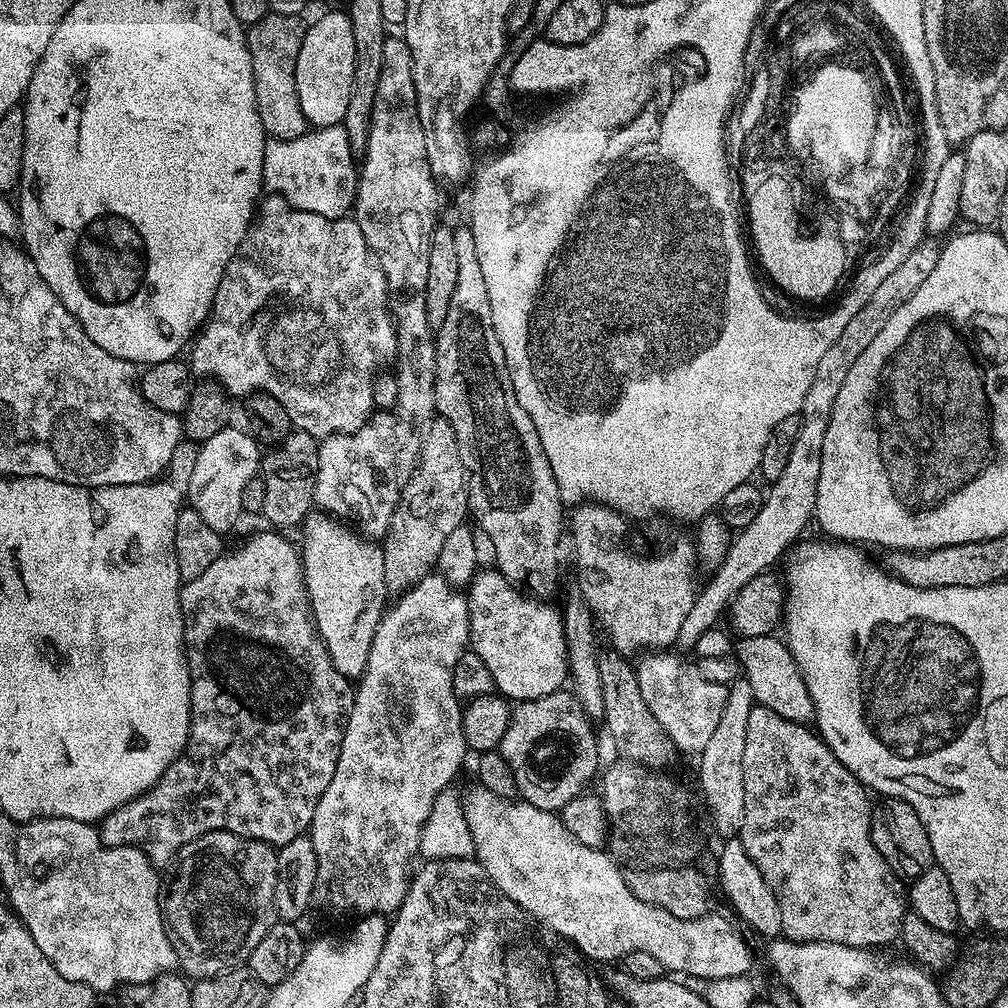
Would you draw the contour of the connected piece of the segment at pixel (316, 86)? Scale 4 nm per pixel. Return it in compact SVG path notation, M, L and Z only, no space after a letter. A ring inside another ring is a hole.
M347 11L324 12L304 29L302 50L298 50L296 85L302 114L313 129L342 124L354 90L354 29Z

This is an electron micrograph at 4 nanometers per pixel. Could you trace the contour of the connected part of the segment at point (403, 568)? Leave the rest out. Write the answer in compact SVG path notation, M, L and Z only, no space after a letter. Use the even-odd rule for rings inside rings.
M437 418L428 427L428 433L420 451L420 460L416 463L416 469L410 482L406 482L402 490L400 501L394 510L394 518L390 518L388 533L382 537L389 593L399 594L407 588L413 588L422 577L429 575L436 568L438 554L442 554L442 546L446 543L446 538L457 526L465 523L469 512L468 478L462 466L456 435L448 420Z

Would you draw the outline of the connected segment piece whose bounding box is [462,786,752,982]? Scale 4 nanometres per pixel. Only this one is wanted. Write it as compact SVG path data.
M473 786L468 793L465 791L462 799L475 859L480 861L496 889L506 894L506 898L513 900L532 919L575 946L581 957L620 962L634 954L634 950L643 950L645 954L658 958L669 973L681 977L697 976L703 982L751 973L752 952L743 934L726 917L709 914L683 920L674 918L674 914L658 906L642 902L624 880L624 872L619 868L621 865L604 848L582 846L582 842L566 830L557 813L538 810L538 806L526 804L520 798L503 800L498 794L479 786Z

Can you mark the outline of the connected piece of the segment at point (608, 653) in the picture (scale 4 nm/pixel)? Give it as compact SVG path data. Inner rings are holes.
M605 647L598 655L598 674L602 678L602 706L604 714L602 725L608 731L612 744L621 753L623 759L640 764L649 770L660 770L672 760L674 745L666 730L662 730L662 722L654 718L650 706L646 706L646 698L642 698L642 690L638 687L638 678L633 661L625 653L615 648Z

